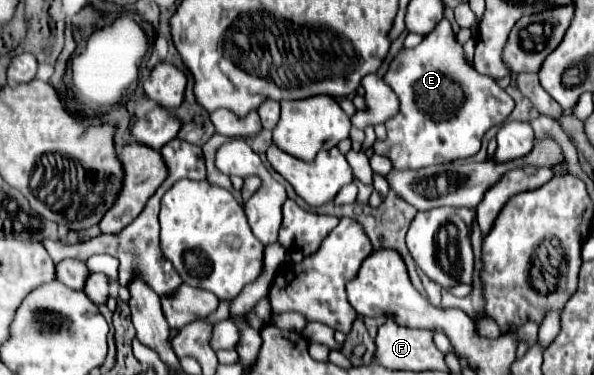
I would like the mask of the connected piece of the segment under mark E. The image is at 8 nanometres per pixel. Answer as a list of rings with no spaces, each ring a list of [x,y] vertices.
[[[440,20],[432,32],[428,32],[412,50],[400,52],[384,74],[384,82],[396,92],[400,100],[400,112],[386,122],[388,138],[374,142],[374,152],[392,160],[398,170],[416,170],[432,164],[448,164],[458,158],[474,156],[480,150],[482,136],[496,124],[502,124],[514,110],[514,100],[494,82],[494,78],[480,74],[464,54],[464,46],[456,40],[448,20]]]

